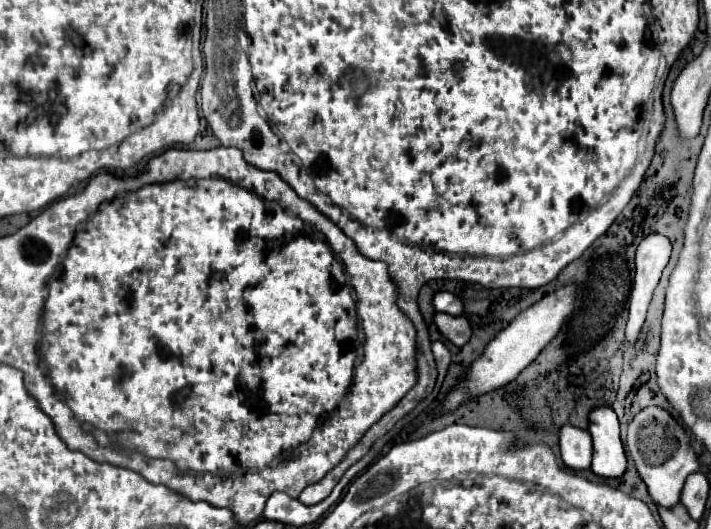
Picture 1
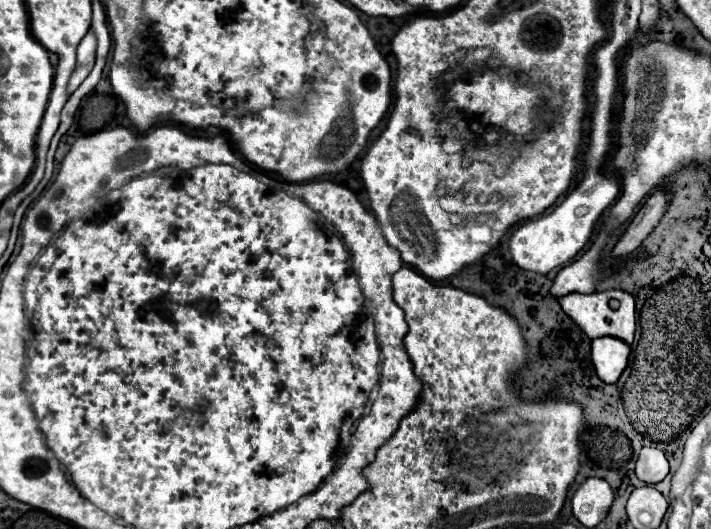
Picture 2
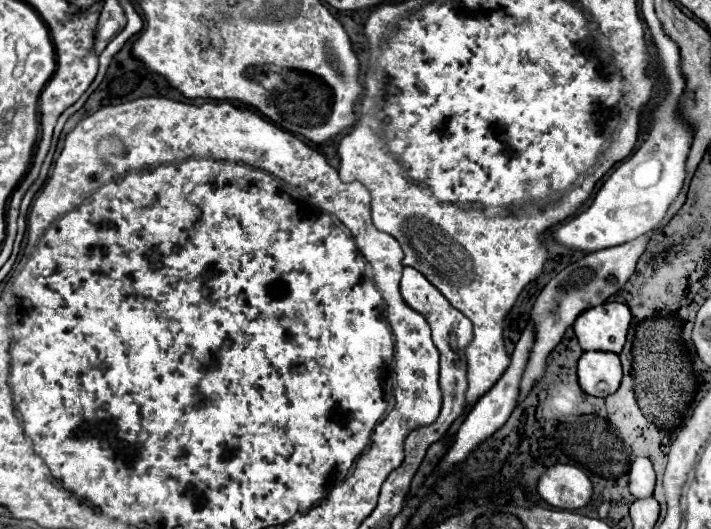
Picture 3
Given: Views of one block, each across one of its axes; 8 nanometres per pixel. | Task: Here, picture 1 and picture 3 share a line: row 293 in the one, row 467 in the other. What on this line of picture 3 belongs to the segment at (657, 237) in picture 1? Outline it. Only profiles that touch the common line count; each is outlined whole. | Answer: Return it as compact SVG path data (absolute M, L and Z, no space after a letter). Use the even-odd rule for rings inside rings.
M644 456L636 458L630 470L630 492L636 498L648 498L654 492L654 484L656 484L656 474L652 462Z

